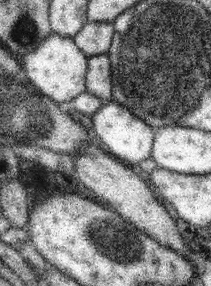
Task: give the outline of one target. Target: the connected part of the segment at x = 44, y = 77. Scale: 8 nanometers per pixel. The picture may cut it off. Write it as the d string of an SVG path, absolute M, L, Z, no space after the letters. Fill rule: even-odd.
M50 33L38 47L25 56L20 56L28 80L46 97L55 103L74 100L78 94L86 91L86 71L89 58L85 56L73 37Z

